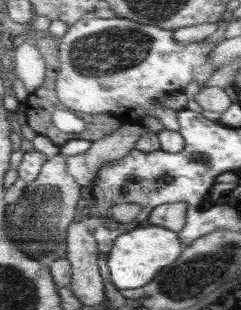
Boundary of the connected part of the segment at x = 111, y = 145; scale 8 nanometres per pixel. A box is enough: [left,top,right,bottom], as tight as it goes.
[66,115,164,185]

